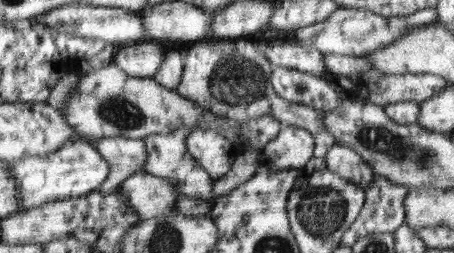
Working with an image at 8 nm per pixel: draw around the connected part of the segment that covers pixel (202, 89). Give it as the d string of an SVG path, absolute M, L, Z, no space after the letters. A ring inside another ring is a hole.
M249 37L238 40L212 38L196 42L188 51L185 71L176 92L200 104L202 108L217 116L246 122L261 116L271 116L283 126L294 125L310 131L315 136L316 152L313 158L325 158L326 152L336 144L333 134L325 128L325 111L314 110L301 104L293 104L280 98L272 86L272 73L275 69L265 57L262 46L245 42Z

